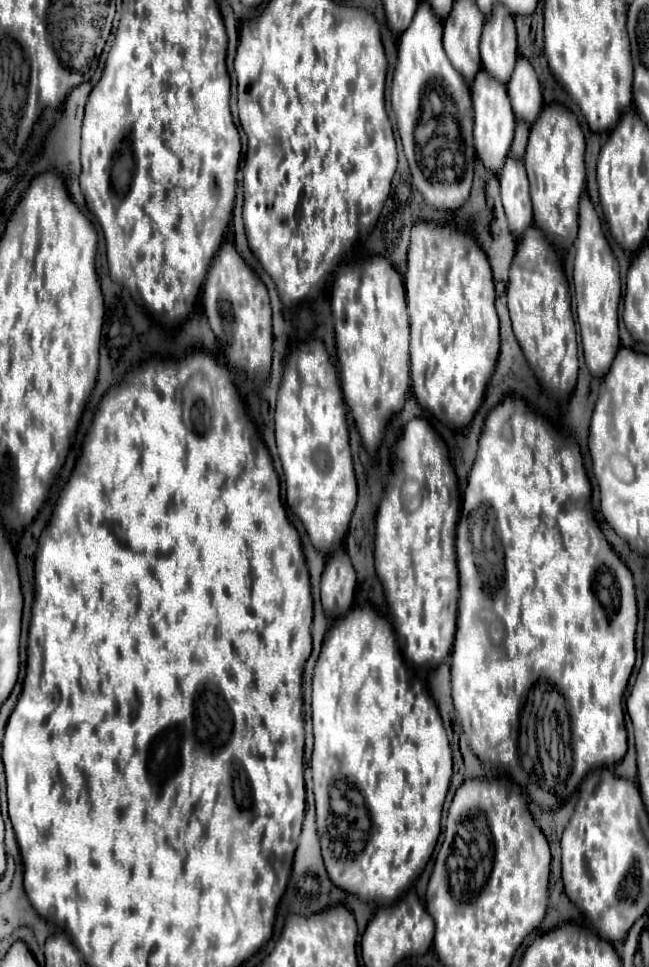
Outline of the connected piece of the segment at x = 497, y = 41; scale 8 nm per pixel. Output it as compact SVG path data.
M494 5L492 15L486 19L480 39L482 67L502 83L508 83L512 67L518 57L514 15L504 5Z

